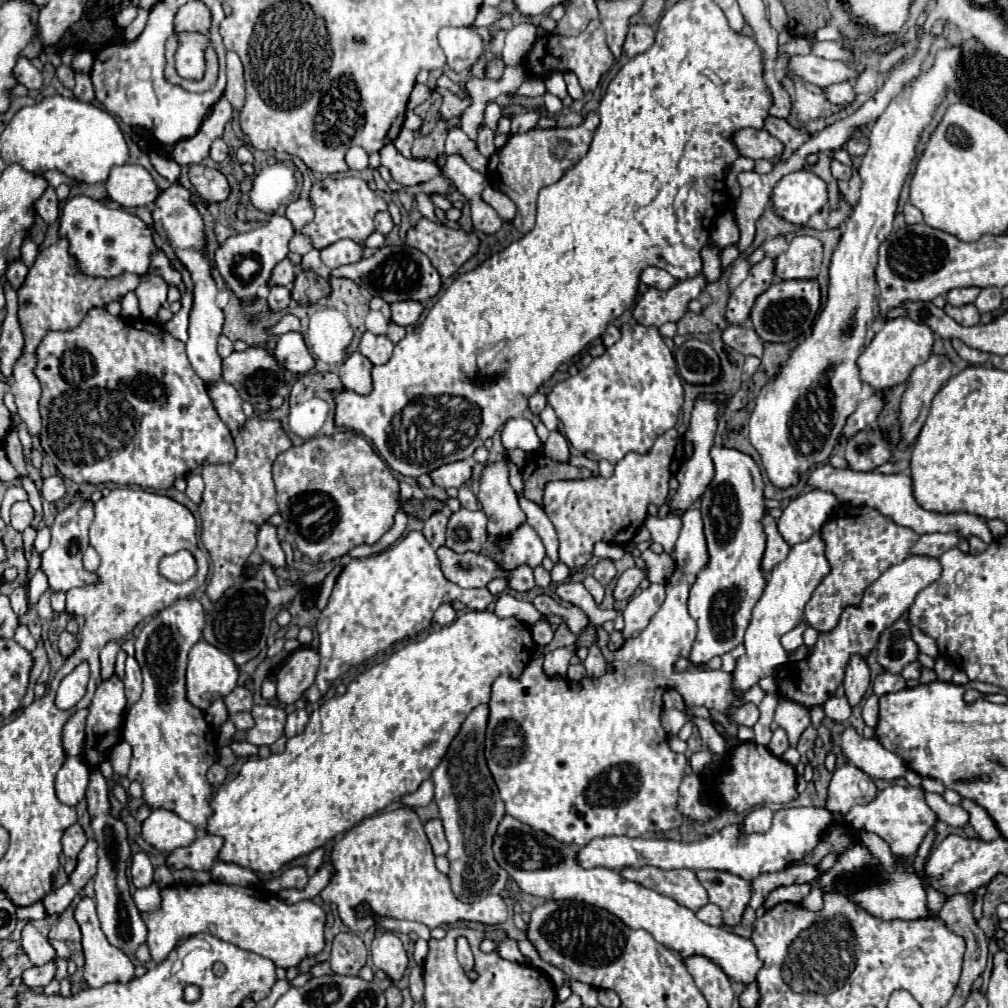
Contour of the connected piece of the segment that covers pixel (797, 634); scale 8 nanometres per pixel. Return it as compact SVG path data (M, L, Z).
M799 623L795 629L791 629L789 633L785 633L785 635L781 637L783 649L785 649L787 653L793 653L797 647L803 645L803 631L805 631L805 627L807 627L807 623Z

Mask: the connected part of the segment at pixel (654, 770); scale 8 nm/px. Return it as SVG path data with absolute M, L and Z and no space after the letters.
M689 509L681 517L681 533L675 543L673 559L675 571L667 583L667 597L649 625L637 639L629 639L621 649L609 651L605 637L605 657L615 657L615 671L603 677L585 677L581 681L549 679L543 673L543 658L532 660L519 679L499 677L493 683L489 701L489 727L485 739L485 757L493 773L499 795L505 803L505 813L513 815L521 823L551 835L561 843L575 843L583 847L595 837L627 835L649 837L665 833L681 825L681 813L677 811L677 789L685 775L687 759L683 753L673 753L667 745L667 733L661 729L661 697L671 688L678 688L687 705L704 706L727 713L745 701L761 703L765 691L755 685L743 699L735 699L731 691L731 675L725 671L673 671L673 663L679 657L687 657L695 641L695 619L687 611L689 589L697 579L697 573L707 567L709 553L705 547L703 519L699 509Z

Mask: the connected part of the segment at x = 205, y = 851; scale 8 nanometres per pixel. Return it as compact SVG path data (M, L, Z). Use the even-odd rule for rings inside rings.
M203 833L191 845L175 849L169 855L167 865L173 867L173 869L189 867L189 869L195 869L195 871L209 871L211 865L215 863L215 859L219 857L221 847L223 847L223 837L219 837L219 835L213 837L209 833ZM213 845L215 845L215 849L213 849Z

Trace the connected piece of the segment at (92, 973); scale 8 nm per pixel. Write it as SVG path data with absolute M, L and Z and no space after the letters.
M83 897L81 903L75 909L75 919L81 927L83 933L83 953L85 953L85 981L89 987L103 987L107 983L129 983L135 977L135 967L131 959L117 947L113 947L107 939L105 933L101 931L97 913L95 913L95 903L89 897Z

